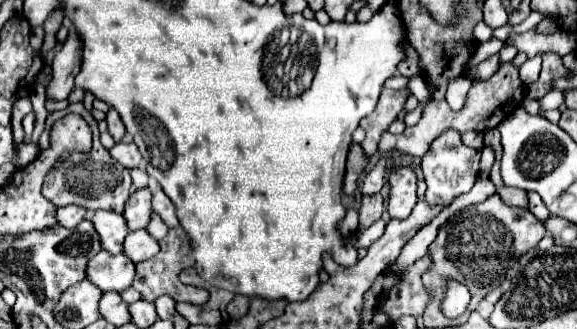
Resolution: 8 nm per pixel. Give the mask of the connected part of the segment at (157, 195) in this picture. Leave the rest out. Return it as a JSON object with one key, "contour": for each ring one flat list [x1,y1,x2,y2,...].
{"contour":[[152,186,152,208,162,216,166,226,178,226,178,218,176,218,176,208,172,204,172,200,162,192,160,186]]}

